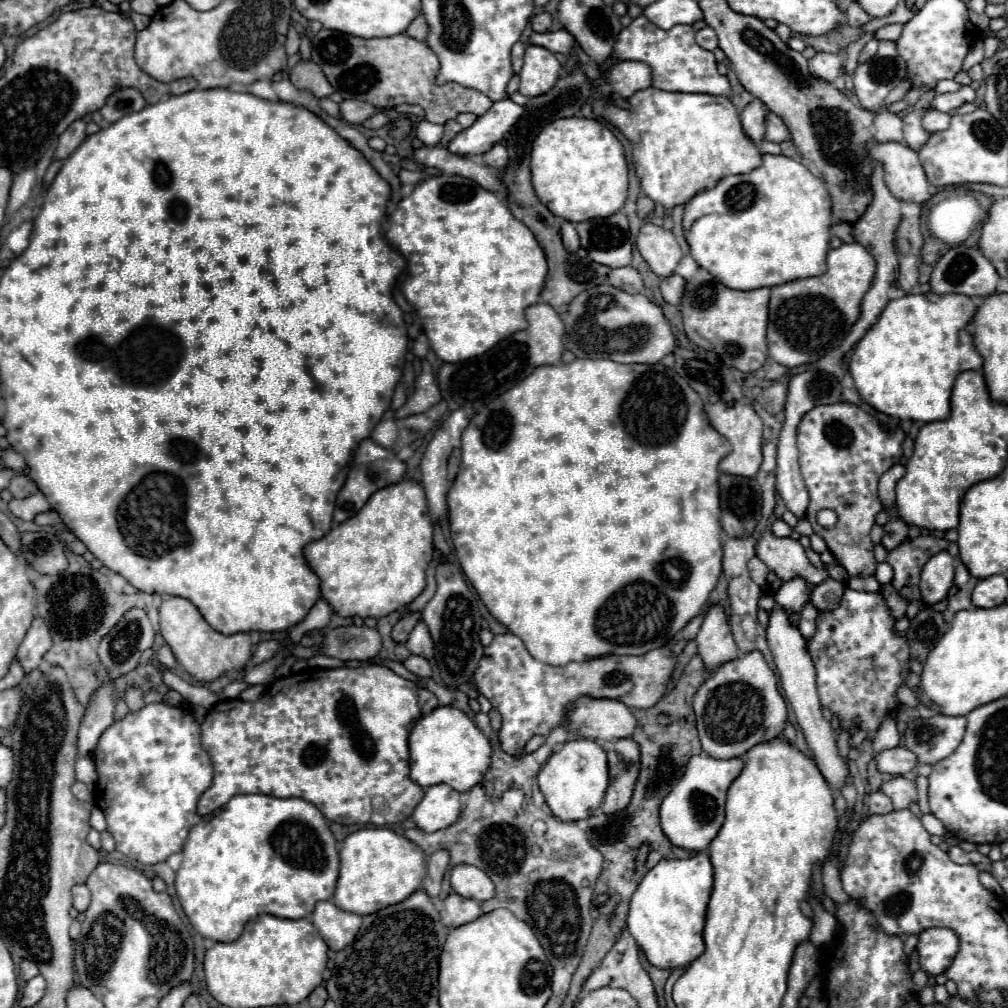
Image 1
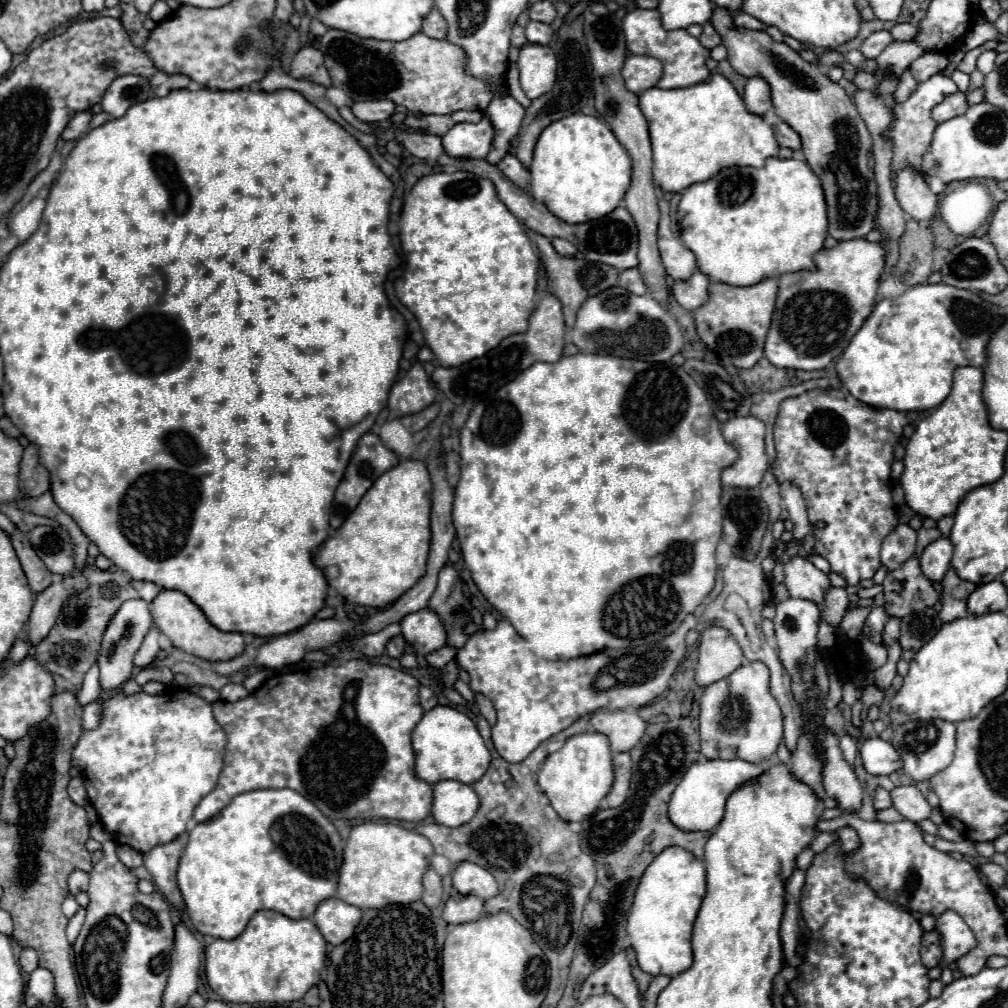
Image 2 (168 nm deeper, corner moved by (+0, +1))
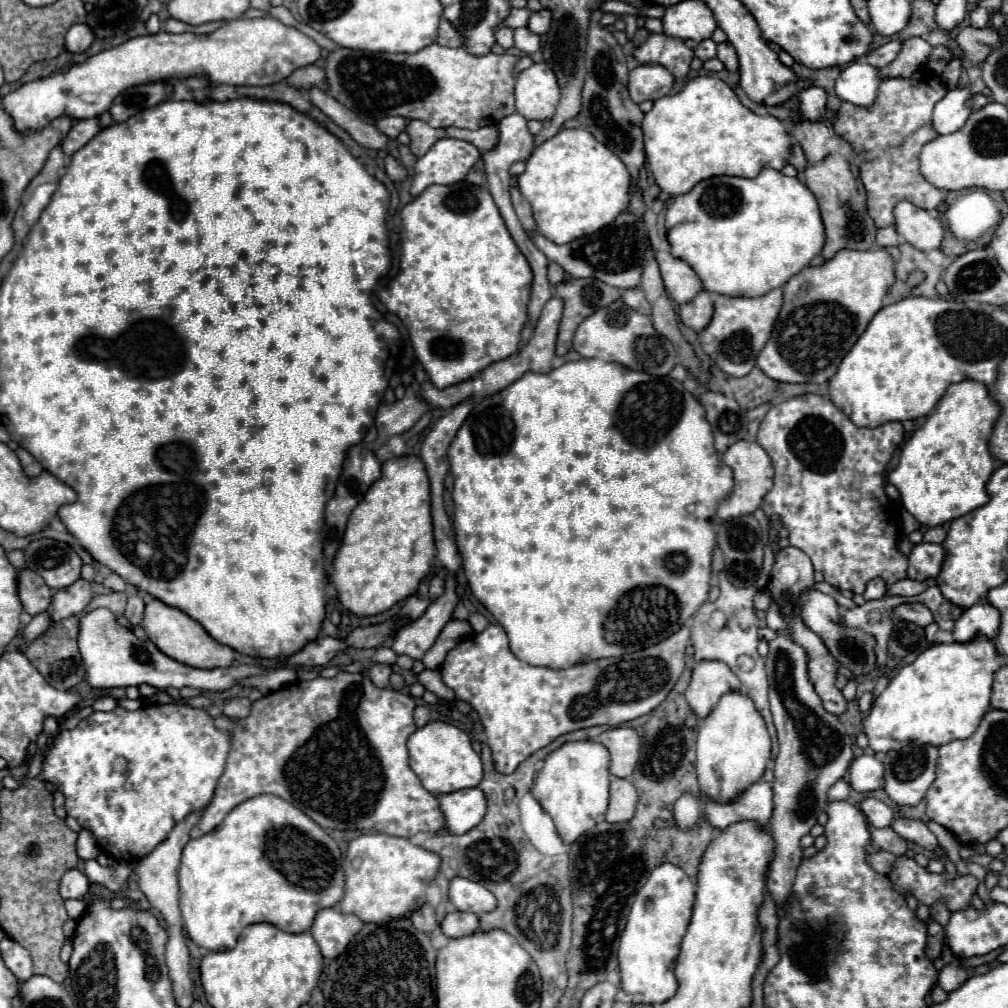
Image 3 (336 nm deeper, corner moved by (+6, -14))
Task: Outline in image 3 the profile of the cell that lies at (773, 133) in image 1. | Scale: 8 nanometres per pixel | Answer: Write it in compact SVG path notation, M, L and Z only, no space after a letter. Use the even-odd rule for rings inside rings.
M794 145L792 147L792 153L790 153L788 163L794 165L798 171L804 171L806 169L806 157L804 157L804 151L800 149L800 145Z

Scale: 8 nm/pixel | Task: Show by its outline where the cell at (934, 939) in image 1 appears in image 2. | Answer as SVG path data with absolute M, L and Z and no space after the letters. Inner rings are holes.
M948 910L938 916L936 930L942 934L942 948L944 948L944 960L954 962L966 952L970 952L976 946L974 932L968 928L968 924L962 920L960 914Z

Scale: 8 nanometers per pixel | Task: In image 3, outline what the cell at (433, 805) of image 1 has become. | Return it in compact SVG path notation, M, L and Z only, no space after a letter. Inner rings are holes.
M462 789L438 797L446 829L452 835L464 835L476 827L486 813L486 799L480 789Z

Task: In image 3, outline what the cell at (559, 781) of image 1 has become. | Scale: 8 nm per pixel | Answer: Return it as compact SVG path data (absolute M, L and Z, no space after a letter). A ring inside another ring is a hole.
M574 741L564 743L558 751L550 753L544 759L544 767L540 769L532 795L542 805L542 809L552 817L558 835L562 841L572 843L590 827L596 825L598 817L602 817L608 809L608 793L610 773L608 773L608 751L596 741Z

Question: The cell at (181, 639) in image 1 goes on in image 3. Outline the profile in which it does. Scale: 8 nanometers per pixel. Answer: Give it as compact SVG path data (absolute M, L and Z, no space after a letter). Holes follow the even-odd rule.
M154 599L152 603L146 605L144 611L144 619L140 623L148 635L148 639L168 657L176 659L178 663L186 663L190 667L198 667L198 669L216 669L216 667L230 667L234 661L234 649L214 641L204 627L194 621L192 617L188 617L184 611L174 609L158 599Z

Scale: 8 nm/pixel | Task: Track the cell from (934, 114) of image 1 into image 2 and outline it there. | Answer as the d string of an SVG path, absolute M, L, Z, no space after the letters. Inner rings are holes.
M958 90L958 92L954 92L954 94L948 94L938 106L934 106L932 116L934 116L934 120L940 124L940 122L946 122L946 120L950 120L950 118L962 116L966 110L968 110L966 94Z

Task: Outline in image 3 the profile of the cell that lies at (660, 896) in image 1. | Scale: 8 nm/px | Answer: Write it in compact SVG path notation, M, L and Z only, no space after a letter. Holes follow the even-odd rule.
M674 863L656 867L646 885L638 891L618 949L622 989L632 995L632 1003L664 1003L676 993L678 981L674 975L674 961L692 917L694 897L696 885Z

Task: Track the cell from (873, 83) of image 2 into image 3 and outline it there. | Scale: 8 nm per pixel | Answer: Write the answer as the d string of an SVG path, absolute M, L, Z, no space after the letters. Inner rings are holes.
M930 69L916 71L910 79L886 79L880 83L878 99L870 107L842 103L834 129L850 141L860 157L860 175L868 193L868 211L878 227L894 223L894 205L900 199L926 211L942 203L944 191L930 185L920 173L920 151L938 133L932 127L932 109L946 95L946 87Z

